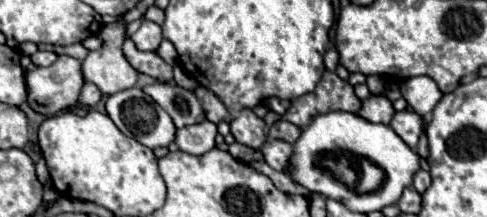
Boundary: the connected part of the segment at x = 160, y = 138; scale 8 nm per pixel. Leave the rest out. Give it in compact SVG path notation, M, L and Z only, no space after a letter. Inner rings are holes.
M140 86L116 92L114 96L108 96L106 100L106 112L112 118L112 122L130 138L138 140L140 144L148 146L148 148L156 148L156 146L168 146L174 136L176 136L176 126L170 120L170 116L154 102L150 100L150 96L146 96L146 92Z

